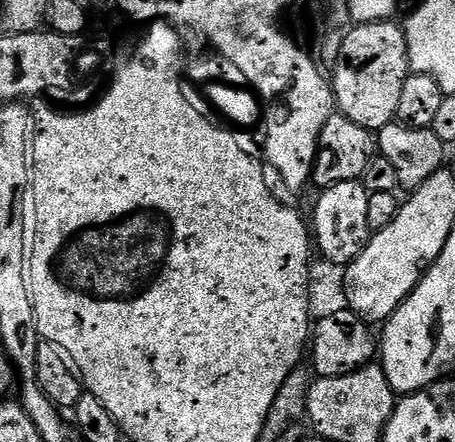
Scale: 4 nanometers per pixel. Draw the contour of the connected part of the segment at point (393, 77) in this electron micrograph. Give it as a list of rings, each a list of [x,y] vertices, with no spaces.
[[[357,22],[342,41],[338,61],[331,68],[330,82],[336,97],[339,114],[346,116],[354,125],[379,133],[394,122],[398,113],[398,100],[402,85],[410,74],[408,66],[408,38],[399,22]]]

